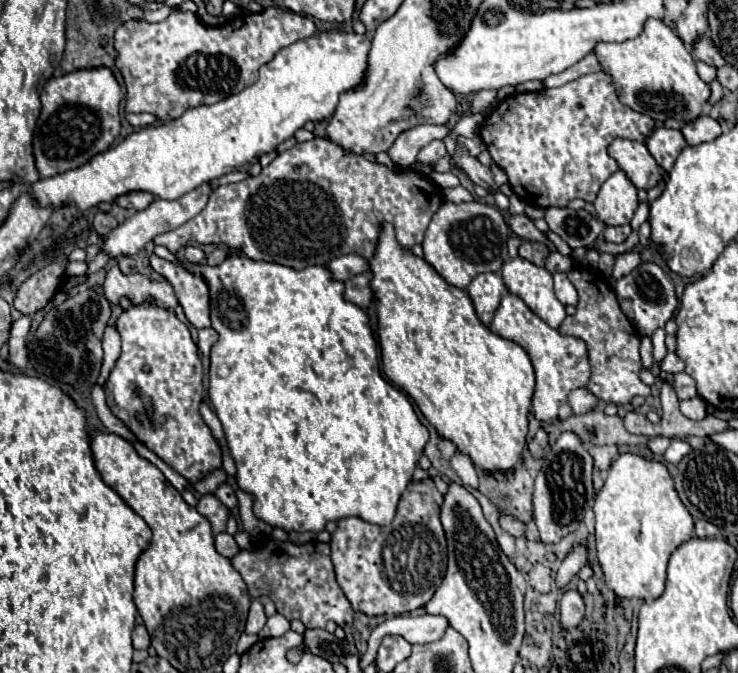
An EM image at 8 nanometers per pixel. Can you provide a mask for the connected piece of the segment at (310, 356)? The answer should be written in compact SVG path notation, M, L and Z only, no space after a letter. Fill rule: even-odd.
M231 255L221 265L215 267L185 263L185 269L203 275L211 289L211 321L213 321L213 329L219 333L219 339L211 347L209 400L223 425L223 431L231 449L231 457L237 467L237 475L235 475L237 485L241 491L253 495L255 517L273 527L281 527L285 531L313 531L313 533L323 531L327 521L339 521L345 517L359 517L375 525L389 525L395 517L399 497L405 491L407 483L411 481L417 461L423 455L423 447L429 441L429 431L419 421L409 397L381 377L375 339L369 329L367 313L343 299L343 289L345 289L343 283L333 281L331 273L321 265L307 267L303 271L293 271L291 267L285 267L285 265L253 261L245 255L241 257Z

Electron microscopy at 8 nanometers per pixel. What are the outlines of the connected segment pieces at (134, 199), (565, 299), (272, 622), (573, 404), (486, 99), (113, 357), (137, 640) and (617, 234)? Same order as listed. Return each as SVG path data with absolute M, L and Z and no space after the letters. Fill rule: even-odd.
M125 193L125 197L117 197L115 203L117 203L119 207L123 207L123 209L133 207L133 209L141 211L141 209L145 209L153 199L155 199L155 197L153 197L151 193Z
M555 273L555 295L563 305L577 305L577 291L567 279L567 273Z
M275 613L273 617L267 619L267 623L265 623L265 627L261 629L259 637L261 637L261 639L267 639L267 637L279 637L279 635L283 635L283 633L287 633L287 631L289 631L289 621L287 621L283 615Z
M579 387L579 389L575 389L575 391L569 393L569 407L573 409L575 415L589 413L597 405L599 405L597 397L593 397L593 393L589 393L589 389L585 389L585 387Z
M479 91L473 99L473 105L469 109L469 113L477 113L477 111L483 111L485 107L489 107L497 97L497 91Z
M107 327L105 329L105 335L103 335L103 351L105 351L105 357L103 357L103 367L101 367L101 377L99 377L99 385L103 385L109 377L109 371L113 369L119 353L121 353L121 339L119 339L119 333L115 327Z
M137 623L133 629L133 647L135 649L147 649L149 647L149 633L143 623Z
M629 225L607 227L605 233L603 233L603 237L605 237L605 241L611 241L611 243L623 243L629 233L631 233L631 227L629 227Z

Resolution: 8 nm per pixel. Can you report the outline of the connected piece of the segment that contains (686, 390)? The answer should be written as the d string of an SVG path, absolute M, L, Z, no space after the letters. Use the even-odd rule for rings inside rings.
M675 373L675 375L673 375L673 383L671 383L671 387L673 387L673 391L677 393L679 401L697 397L695 381L693 381L693 377L689 377L687 373Z

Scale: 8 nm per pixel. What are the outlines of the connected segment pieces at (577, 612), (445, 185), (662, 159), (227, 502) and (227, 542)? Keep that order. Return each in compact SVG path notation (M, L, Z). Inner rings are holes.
M565 591L559 609L561 609L561 619L559 619L561 627L567 631L575 629L585 615L585 605L583 605L583 599L577 591Z
M433 171L433 173L429 175L429 179L431 179L435 185L439 185L441 189L449 189L449 187L457 187L457 185L459 185L457 175L453 175L451 171L447 171L447 173L437 173L437 171Z
M659 127L659 129L655 129L655 131L649 135L649 139L645 141L645 145L647 145L649 153L655 157L657 165L659 165L665 173L671 171L671 167L673 167L677 155L681 153L681 149L687 147L681 131L669 129L669 127Z
M223 483L223 485L219 485L219 489L215 491L215 497L225 505L225 507L229 507L229 509L233 509L235 505L237 505L237 497L235 497L235 491L227 485L227 483Z
M229 533L215 535L215 547L223 557L229 557L229 559L233 559L239 553L239 547L237 547L233 535L229 535Z

